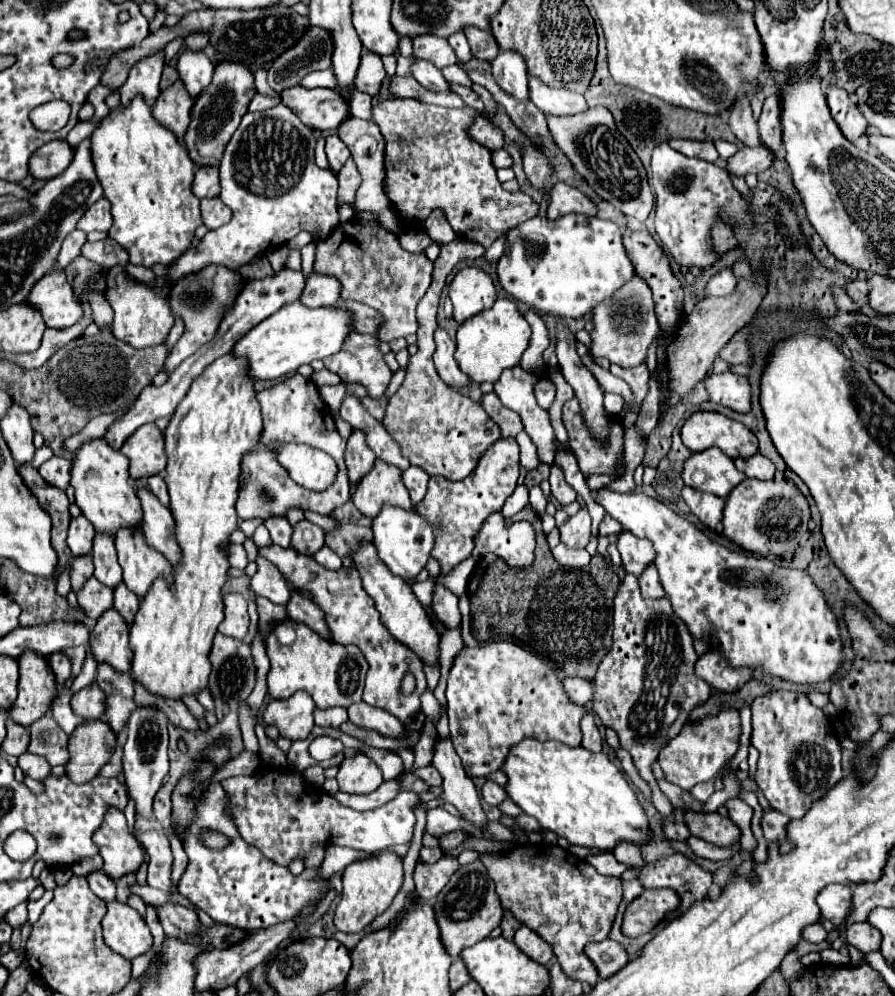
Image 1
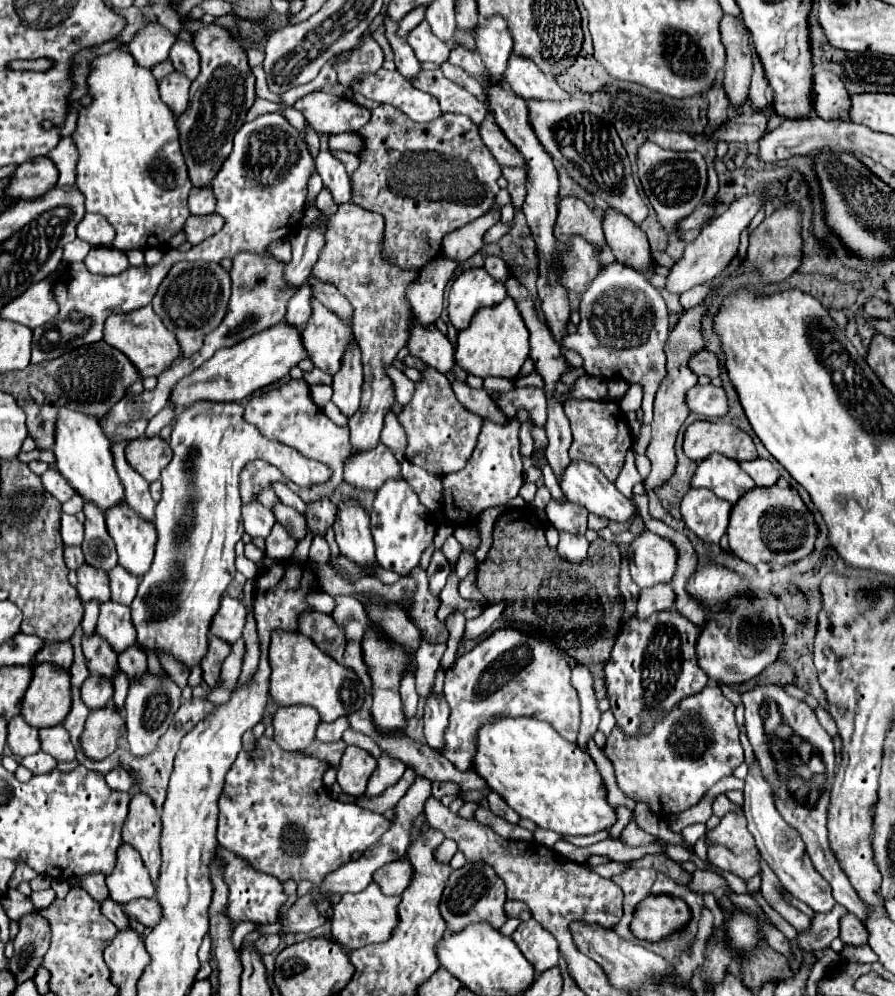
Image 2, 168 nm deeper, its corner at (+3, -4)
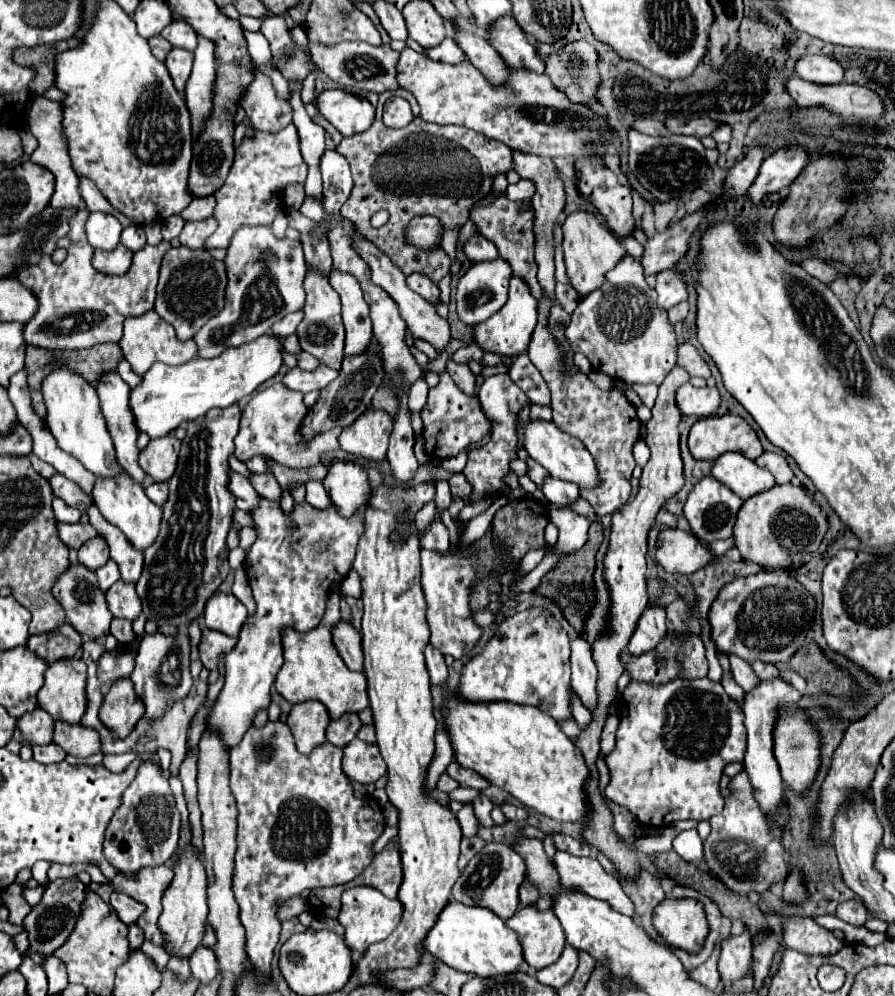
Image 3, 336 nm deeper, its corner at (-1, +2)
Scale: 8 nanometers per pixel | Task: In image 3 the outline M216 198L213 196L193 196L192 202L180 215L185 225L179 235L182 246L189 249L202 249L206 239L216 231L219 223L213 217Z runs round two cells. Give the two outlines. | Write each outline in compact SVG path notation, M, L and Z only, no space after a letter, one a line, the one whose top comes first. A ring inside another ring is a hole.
M193 196L192 202L183 209L180 215L185 221L202 221L214 214L216 198L213 196Z
M215 217L202 221L185 221L184 228L179 235L182 246L189 249L202 249L206 239L216 231L219 223Z

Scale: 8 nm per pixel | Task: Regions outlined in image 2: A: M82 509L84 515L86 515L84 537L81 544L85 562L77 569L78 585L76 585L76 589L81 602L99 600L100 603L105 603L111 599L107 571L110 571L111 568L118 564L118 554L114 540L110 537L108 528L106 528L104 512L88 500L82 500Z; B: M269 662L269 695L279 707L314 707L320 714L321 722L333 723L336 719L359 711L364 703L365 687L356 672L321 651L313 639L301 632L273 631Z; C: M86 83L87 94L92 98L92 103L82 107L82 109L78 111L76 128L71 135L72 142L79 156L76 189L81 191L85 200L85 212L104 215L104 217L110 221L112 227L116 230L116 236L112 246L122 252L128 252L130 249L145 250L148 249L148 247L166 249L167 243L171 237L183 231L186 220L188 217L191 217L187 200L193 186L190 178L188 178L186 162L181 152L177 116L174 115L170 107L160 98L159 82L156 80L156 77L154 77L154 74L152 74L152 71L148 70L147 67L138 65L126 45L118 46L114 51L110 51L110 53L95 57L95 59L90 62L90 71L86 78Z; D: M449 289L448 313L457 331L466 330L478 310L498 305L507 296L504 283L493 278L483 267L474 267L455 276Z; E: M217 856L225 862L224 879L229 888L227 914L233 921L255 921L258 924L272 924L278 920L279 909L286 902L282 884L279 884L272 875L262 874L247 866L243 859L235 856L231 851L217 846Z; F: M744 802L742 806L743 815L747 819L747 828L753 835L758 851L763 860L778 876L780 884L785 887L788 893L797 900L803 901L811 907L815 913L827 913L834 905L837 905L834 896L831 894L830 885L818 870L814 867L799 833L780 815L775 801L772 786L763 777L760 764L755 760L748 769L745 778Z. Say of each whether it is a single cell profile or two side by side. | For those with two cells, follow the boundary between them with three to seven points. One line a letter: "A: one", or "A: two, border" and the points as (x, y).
A: two, border (84, 562), (101, 567), (106, 571)
B: one
C: one
D: one
E: one
F: one

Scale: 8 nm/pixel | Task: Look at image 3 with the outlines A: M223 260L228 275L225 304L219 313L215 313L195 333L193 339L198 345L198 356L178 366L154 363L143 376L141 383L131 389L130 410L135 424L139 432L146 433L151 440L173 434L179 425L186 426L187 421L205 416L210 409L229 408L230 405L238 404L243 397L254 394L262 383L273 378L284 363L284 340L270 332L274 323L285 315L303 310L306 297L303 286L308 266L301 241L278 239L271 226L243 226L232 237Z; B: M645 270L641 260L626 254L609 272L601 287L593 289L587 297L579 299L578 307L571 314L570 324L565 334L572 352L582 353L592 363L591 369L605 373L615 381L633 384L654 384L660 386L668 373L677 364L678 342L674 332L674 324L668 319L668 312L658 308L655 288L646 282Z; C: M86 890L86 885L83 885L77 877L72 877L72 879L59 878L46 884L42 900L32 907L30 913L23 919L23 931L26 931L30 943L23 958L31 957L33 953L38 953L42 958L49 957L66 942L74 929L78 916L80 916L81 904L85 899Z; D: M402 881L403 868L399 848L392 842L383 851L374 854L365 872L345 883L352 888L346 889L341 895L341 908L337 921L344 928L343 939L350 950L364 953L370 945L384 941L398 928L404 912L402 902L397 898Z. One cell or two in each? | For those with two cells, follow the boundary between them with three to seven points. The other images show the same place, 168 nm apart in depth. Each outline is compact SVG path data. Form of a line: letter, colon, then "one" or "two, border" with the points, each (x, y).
A: two, border (269, 333), (257, 336), (237, 346), (231, 345), (216, 356), (209, 358), (197, 357)
B: one
C: one
D: two, border (352, 887), (361, 884), (369, 885), (390, 898), (397, 898)

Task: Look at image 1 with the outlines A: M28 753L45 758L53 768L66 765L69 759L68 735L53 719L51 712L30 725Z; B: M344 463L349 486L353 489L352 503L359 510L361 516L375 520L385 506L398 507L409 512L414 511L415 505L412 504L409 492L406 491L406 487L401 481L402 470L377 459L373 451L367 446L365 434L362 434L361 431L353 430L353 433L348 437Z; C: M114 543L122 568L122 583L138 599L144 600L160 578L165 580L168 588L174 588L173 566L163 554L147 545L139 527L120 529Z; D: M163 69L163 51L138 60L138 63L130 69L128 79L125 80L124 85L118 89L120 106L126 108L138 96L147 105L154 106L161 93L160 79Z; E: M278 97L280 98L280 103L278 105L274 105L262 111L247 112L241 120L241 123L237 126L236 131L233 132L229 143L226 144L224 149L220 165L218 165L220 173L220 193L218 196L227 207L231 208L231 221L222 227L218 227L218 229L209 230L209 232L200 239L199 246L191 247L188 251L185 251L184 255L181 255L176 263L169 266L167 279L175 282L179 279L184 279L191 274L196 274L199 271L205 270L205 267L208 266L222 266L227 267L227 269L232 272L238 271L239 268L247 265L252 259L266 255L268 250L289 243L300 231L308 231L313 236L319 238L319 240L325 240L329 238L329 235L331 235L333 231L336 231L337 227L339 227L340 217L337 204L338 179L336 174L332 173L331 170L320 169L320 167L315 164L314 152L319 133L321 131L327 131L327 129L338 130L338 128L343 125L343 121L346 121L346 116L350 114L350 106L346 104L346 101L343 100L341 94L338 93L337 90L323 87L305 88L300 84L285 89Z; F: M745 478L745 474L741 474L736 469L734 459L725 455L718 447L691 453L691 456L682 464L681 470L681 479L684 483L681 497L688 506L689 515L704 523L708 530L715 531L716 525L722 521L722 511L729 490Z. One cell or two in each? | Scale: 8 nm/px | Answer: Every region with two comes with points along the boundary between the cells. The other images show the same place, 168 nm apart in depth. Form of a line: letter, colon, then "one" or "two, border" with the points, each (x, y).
A: one
B: two, border (377, 459), (373, 463), (372, 468), (354, 489)
C: one
D: one
E: two, border (280, 102), (304, 124), (311, 126), (318, 133)
F: two, border (684, 486), (690, 486), (724, 498)

